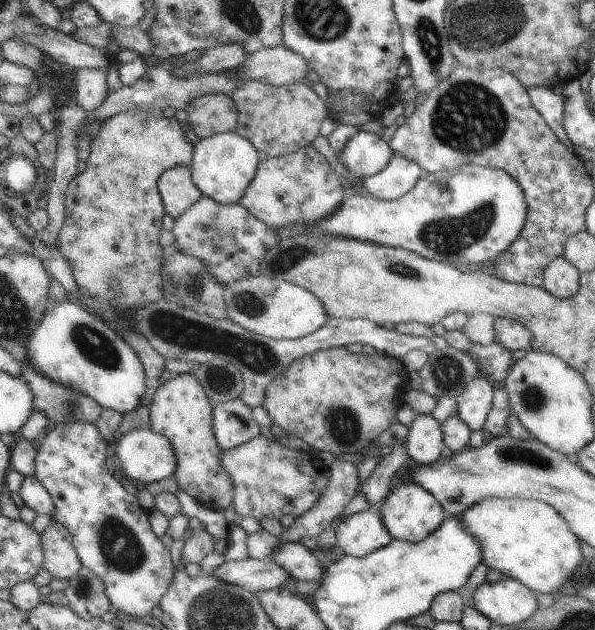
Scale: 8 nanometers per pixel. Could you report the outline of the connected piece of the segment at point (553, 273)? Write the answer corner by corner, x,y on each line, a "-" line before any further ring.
558,257
544,268
542,288
559,299
574,296
579,289
579,270
566,260

